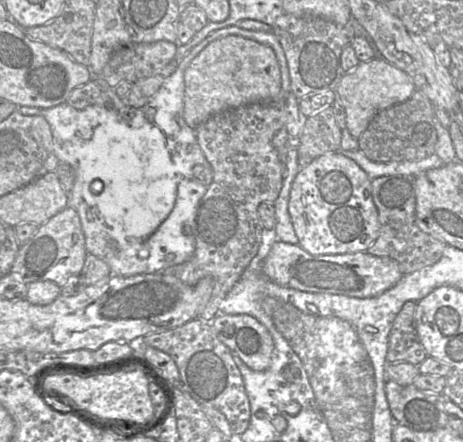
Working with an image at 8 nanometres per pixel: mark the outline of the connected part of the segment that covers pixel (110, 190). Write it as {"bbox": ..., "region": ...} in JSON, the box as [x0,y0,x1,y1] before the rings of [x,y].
{"bbox":[16,26,291,277],"region":[[[228,26],[211,32],[194,46],[179,62],[175,72],[163,82],[149,103],[141,108],[136,109],[126,105],[101,75],[94,75],[99,84],[101,96],[98,103],[85,109],[78,110],[66,103],[51,108],[20,106],[16,109],[23,115],[42,116],[50,125],[56,157],[60,163],[69,164],[75,170],[76,177],[74,187],[69,193],[69,206],[75,209],[80,217],[87,252],[104,260],[114,276],[130,277],[159,273],[168,268],[153,268],[152,271],[143,272],[143,266],[138,265],[139,258],[145,259],[145,252],[142,251],[143,243],[171,214],[176,202],[179,182],[181,180],[195,181],[194,167],[210,165],[198,143],[195,129],[190,127],[183,117],[184,72],[190,62],[210,42],[228,35],[245,37],[273,49],[281,72],[280,97],[286,102],[291,93],[290,78],[286,57],[277,37],[272,32]]]}

